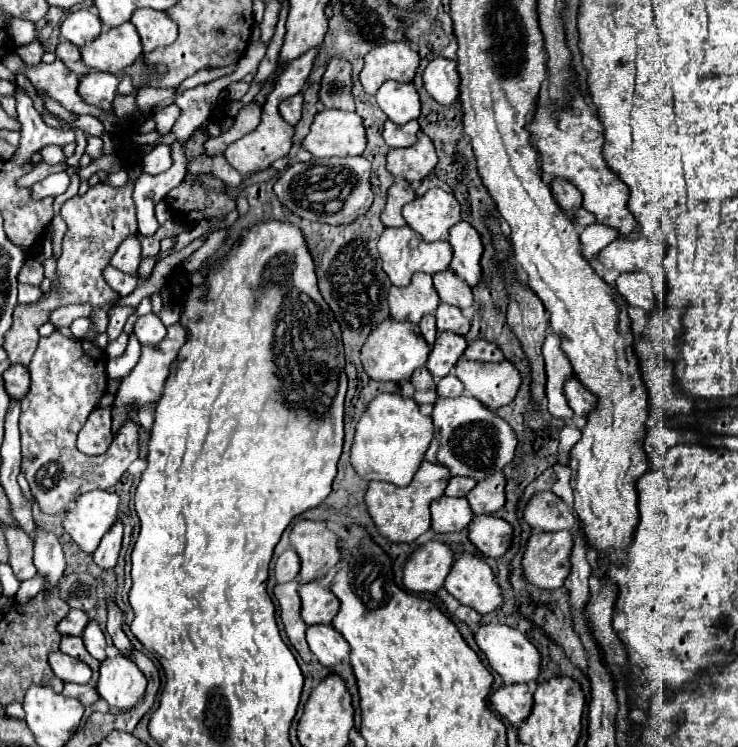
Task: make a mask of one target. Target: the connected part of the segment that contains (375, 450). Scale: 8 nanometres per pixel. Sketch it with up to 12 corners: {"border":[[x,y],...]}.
{"border":[[380,394],[356,426],[364,480],[408,486],[432,438],[412,398]]}

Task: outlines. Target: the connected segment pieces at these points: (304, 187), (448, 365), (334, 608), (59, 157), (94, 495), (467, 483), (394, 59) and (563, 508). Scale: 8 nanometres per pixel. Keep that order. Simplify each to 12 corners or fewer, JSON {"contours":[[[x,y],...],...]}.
{"contours":[[[364,156],[294,162],[278,200],[300,218],[350,224],[372,206]],[[452,332],[438,334],[426,368],[436,380],[448,376],[468,346]],[[318,582],[302,584],[300,616],[330,624],[340,600]],[[44,146],[38,150],[42,160],[58,164],[66,160],[60,146]],[[92,490],[66,510],[64,532],[88,554],[116,520],[118,494]],[[454,476],[446,496],[466,496],[476,480]],[[408,42],[368,52],[360,82],[376,94],[386,80],[412,82],[420,56]],[[538,492],[524,520],[540,532],[572,530],[576,518],[554,492]]]}

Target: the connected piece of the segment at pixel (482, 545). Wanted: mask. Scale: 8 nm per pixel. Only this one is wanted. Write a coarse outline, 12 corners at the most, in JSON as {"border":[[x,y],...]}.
{"border":[[476,516],[470,542],[500,558],[512,542],[512,526],[496,516]]}

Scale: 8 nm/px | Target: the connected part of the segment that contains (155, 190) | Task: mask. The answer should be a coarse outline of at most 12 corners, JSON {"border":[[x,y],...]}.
{"border":[[186,140],[172,144],[174,162],[158,176],[142,174],[134,186],[138,234],[160,226],[156,202],[186,176]]}

